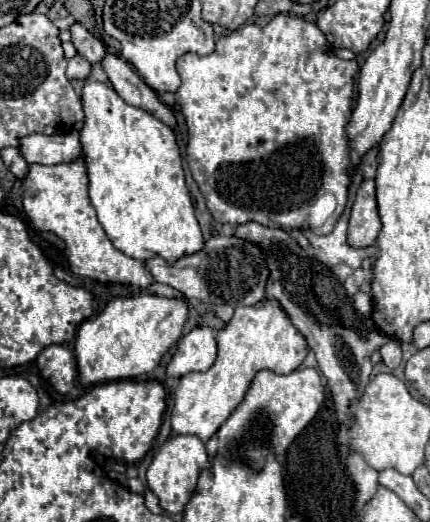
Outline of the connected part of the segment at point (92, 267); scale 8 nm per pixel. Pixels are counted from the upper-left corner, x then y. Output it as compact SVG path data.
M81 158L53 166L31 164L23 180L23 210L37 230L53 232L65 242L65 256L69 260L69 268L73 274L97 282L131 284L141 288L153 282L153 276L147 270L145 262L119 252L109 242L103 226L97 222L95 210L87 196L87 172L83 170Z

